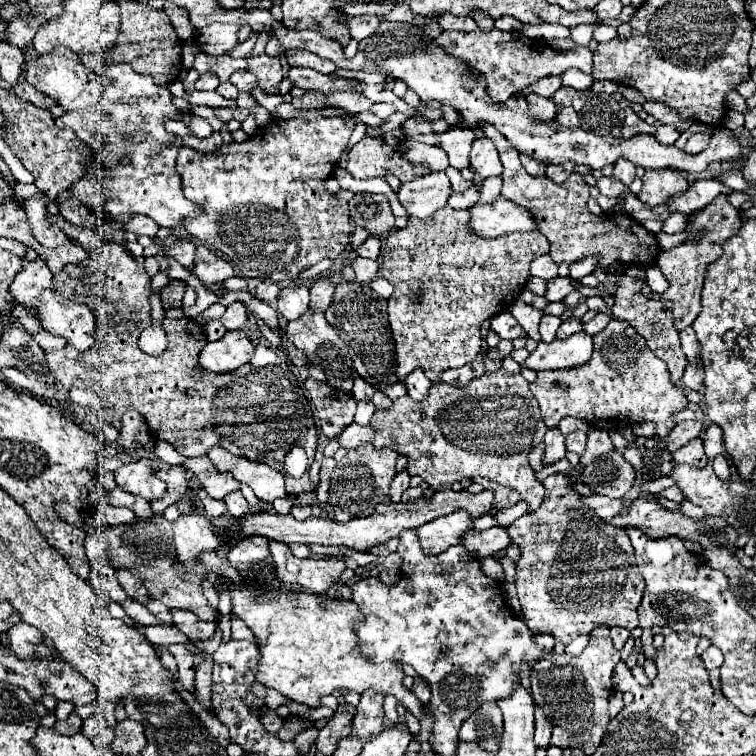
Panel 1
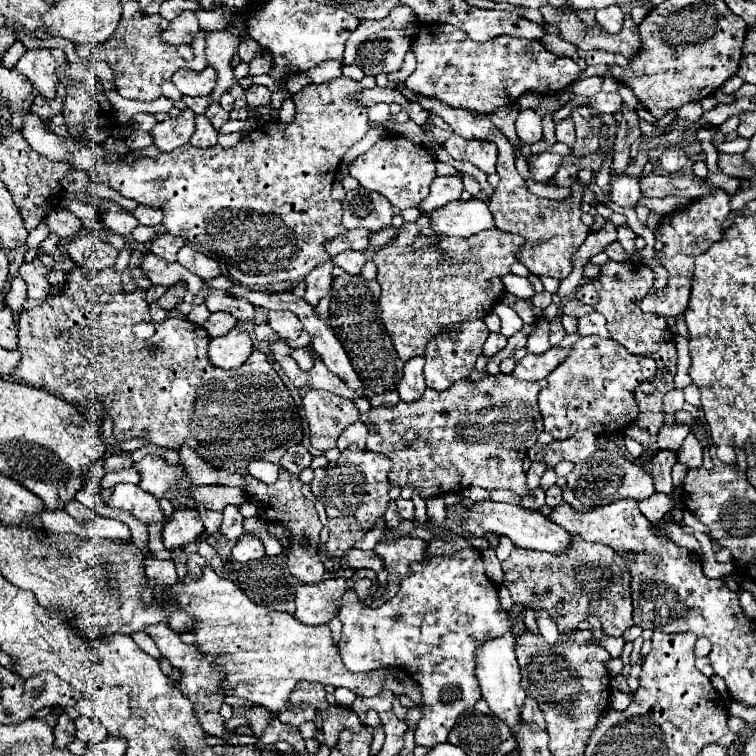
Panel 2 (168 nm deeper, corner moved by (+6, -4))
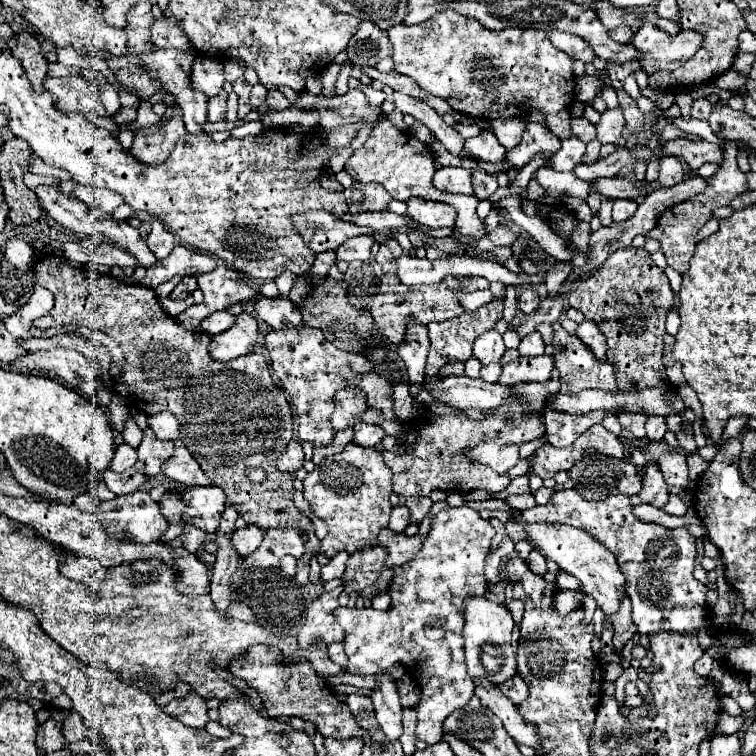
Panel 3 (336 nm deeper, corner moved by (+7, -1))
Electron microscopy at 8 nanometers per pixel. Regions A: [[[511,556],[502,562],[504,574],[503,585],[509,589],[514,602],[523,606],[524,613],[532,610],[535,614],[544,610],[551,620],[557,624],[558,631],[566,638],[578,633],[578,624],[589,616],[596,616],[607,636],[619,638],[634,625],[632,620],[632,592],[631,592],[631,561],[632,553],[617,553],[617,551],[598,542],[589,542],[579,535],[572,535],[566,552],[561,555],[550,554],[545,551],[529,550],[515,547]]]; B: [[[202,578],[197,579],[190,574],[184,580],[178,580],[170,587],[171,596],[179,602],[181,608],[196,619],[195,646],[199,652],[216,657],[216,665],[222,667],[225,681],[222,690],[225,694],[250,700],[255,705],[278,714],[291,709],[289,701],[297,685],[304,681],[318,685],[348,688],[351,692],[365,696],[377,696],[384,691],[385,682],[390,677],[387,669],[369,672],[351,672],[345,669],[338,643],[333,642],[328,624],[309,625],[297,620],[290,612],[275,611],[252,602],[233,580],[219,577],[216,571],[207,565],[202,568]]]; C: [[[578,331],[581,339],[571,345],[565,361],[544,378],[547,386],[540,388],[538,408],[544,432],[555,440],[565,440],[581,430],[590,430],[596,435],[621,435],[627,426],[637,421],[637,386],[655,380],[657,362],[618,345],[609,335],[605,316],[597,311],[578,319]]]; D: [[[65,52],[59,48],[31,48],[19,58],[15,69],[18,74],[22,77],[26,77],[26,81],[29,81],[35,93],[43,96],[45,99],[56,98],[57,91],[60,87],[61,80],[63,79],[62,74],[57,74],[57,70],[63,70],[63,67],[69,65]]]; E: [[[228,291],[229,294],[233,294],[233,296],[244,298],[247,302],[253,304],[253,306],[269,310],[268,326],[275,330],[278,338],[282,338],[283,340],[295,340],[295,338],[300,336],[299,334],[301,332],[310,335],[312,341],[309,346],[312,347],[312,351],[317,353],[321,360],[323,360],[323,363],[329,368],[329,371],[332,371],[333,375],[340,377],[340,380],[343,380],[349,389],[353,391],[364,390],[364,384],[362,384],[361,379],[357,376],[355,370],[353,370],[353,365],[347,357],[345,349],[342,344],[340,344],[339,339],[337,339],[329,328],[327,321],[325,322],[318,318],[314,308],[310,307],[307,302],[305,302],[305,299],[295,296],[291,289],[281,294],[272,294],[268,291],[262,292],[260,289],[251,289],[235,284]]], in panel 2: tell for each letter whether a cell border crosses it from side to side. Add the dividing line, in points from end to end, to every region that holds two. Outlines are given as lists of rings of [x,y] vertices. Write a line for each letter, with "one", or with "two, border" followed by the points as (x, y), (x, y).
A: one
B: one
C: two, border (582, 337), (589, 334), (609, 337)
D: one
E: two, border (269, 311), (292, 311), (301, 322), (304, 331)

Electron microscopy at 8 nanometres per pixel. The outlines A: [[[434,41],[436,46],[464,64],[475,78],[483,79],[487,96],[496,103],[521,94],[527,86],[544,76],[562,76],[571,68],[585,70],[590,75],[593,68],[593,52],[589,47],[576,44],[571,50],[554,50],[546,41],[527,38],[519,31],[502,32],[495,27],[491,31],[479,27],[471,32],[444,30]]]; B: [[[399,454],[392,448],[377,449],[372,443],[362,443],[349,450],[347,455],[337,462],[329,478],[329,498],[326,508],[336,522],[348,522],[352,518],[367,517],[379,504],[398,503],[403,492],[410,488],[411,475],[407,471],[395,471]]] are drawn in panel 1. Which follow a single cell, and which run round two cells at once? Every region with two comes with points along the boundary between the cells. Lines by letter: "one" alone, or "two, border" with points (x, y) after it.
A: one
B: two, border (398, 473), (389, 485), (388, 495), (390, 502)

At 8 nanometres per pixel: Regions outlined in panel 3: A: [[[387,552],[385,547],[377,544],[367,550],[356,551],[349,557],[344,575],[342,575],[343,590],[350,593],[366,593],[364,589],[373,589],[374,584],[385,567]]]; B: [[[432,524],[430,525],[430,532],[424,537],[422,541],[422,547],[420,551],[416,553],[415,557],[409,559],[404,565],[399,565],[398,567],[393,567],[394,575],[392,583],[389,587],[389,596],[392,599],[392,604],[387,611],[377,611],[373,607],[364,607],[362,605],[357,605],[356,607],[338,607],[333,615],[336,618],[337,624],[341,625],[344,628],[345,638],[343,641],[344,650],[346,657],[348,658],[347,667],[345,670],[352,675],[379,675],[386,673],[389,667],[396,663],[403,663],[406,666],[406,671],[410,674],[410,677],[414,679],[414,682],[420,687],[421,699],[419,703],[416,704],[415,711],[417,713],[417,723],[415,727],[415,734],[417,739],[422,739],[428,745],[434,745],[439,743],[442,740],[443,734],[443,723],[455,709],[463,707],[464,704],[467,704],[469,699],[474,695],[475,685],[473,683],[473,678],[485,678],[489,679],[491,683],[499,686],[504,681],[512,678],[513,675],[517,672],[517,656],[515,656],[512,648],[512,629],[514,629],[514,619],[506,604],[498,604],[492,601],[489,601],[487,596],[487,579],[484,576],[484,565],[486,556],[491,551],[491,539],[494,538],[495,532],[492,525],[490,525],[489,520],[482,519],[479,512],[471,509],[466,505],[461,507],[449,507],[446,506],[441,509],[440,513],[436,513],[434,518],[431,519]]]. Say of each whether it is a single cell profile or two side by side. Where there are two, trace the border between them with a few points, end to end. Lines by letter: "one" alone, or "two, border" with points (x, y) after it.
A: one
B: two, border (485, 598), (482, 595), (468, 595), (462, 603), (462, 645), (466, 671), (472, 678)

